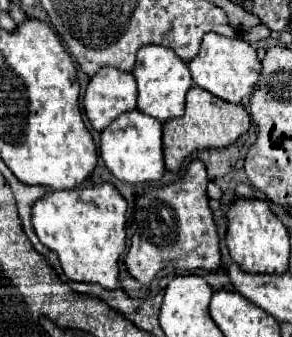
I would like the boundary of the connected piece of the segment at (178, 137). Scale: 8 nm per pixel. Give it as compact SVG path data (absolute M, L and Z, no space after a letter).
M191 86L187 92L187 104L185 114L181 118L167 120L163 124L163 158L165 168L171 172L179 172L185 158L201 148L225 148L233 144L245 130L249 128L249 114L245 106L229 104L227 100L221 100L213 96L211 92Z

